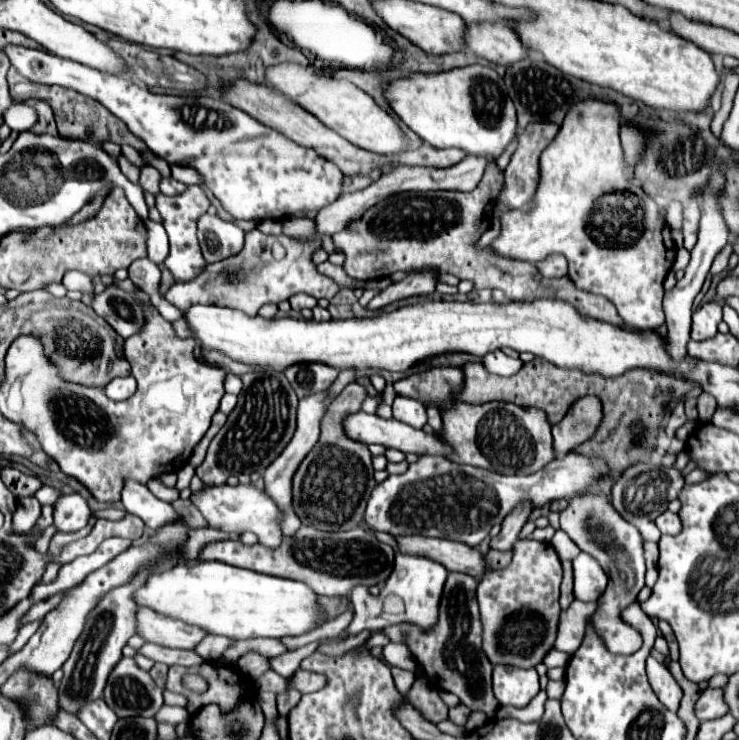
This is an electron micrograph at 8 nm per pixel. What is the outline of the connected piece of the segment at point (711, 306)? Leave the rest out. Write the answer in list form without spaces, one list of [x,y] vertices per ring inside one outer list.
[[[706,302],[692,316],[692,340],[708,340],[718,332],[722,320],[722,306],[718,302]]]

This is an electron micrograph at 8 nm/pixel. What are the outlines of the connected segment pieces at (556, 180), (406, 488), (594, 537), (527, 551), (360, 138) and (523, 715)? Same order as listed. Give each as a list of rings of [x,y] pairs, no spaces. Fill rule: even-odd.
[[[586,98],[570,108],[560,132],[542,152],[542,174],[538,190],[534,194],[534,204],[528,212],[512,210],[502,216],[502,234],[492,242],[492,248],[500,256],[526,260],[532,264],[544,260],[550,254],[562,254],[568,260],[568,276],[574,278],[574,284],[578,284],[580,290],[608,298],[616,306],[626,326],[656,330],[664,324],[664,278],[674,264],[676,246],[670,238],[668,224],[658,212],[658,206],[652,202],[652,198],[646,196],[640,186],[630,184],[630,176],[634,172],[624,162],[618,130],[620,108],[614,102]]]
[[[580,454],[556,458],[530,476],[504,476],[474,466],[454,464],[442,456],[420,456],[404,474],[388,476],[374,488],[364,520],[370,528],[392,536],[424,534],[478,546],[488,536],[490,528],[500,524],[520,502],[532,504],[534,510],[542,508],[552,500],[582,492],[606,472],[608,468],[602,460]]]
[[[574,494],[570,506],[560,512],[560,528],[572,538],[572,542],[586,554],[598,560],[602,570],[606,570],[610,582],[604,594],[598,598],[598,608],[590,616],[594,632],[606,644],[606,650],[612,654],[634,654],[642,646],[642,636],[636,628],[622,622],[622,610],[636,602],[638,592],[644,588],[644,552],[642,536],[638,530],[628,524],[610,504],[604,494]]]
[[[518,540],[512,554],[510,566],[484,574],[476,590],[484,624],[484,652],[492,664],[534,668],[556,640],[562,566],[552,544],[538,540]]]
[[[282,62],[266,68],[266,84],[288,96],[304,110],[308,110],[312,116],[316,116],[322,124],[338,132],[342,138],[364,150],[378,154],[394,154],[404,148],[404,138],[398,124],[366,92],[362,92],[348,80],[336,80],[332,76],[318,74],[310,66]]]
[[[542,688],[538,692],[538,696],[534,697],[534,700],[524,706],[524,708],[514,708],[514,706],[504,706],[504,708],[498,708],[496,712],[496,718],[516,718],[516,720],[522,720],[522,722],[534,722],[534,720],[540,720],[542,718],[542,712],[544,712],[544,702],[547,700],[546,690]]]

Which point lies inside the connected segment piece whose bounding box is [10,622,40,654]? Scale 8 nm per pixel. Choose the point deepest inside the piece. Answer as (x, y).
(24, 634)

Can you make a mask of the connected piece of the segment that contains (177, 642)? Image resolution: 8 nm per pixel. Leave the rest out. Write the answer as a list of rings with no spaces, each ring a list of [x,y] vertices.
[[[138,608],[136,624],[138,624],[138,636],[144,638],[144,642],[152,642],[166,648],[192,650],[206,636],[204,630],[188,626],[182,620],[170,616],[162,616],[150,608]]]

